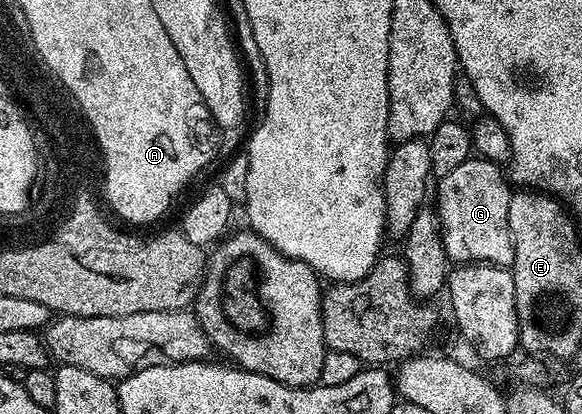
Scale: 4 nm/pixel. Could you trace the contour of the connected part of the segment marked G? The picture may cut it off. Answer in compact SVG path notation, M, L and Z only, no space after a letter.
M472 156L449 176L438 179L439 195L433 206L439 216L445 252L452 263L510 267L513 240L509 232L509 200L513 190L504 171L502 174L499 170L500 163Z

